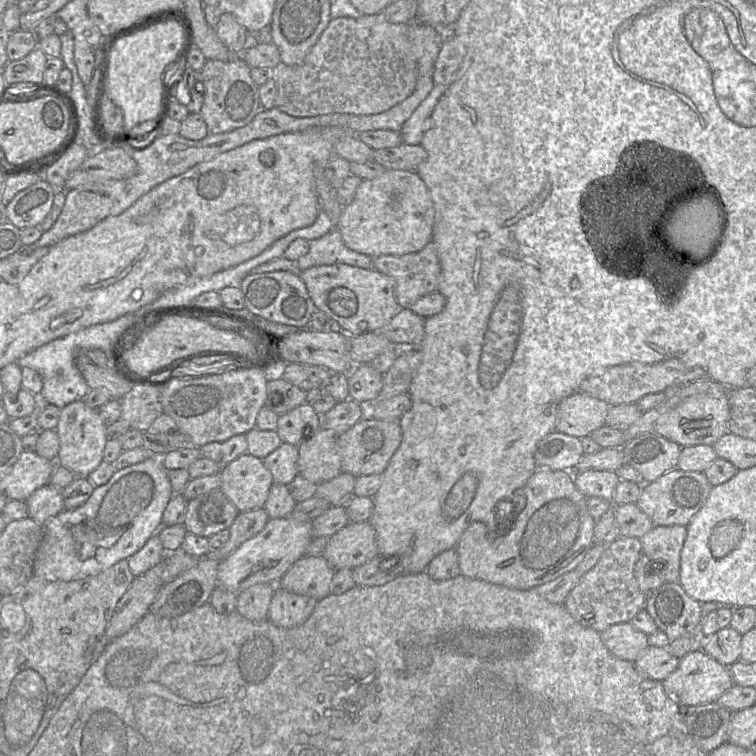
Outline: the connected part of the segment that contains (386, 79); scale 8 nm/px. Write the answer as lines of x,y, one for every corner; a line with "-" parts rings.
382,12
360,18
330,20
316,44
299,65
280,65
272,70
277,87
275,107
294,117
344,113
368,115
384,112
412,94
418,78
418,65
409,39
409,25
388,22

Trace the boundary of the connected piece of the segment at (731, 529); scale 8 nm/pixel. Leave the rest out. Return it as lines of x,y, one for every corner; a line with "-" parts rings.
736,519
718,522
709,537
709,547
714,558
721,559
738,547
743,536
743,525

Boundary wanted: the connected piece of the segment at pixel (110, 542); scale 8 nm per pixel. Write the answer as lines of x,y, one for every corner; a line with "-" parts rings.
150,457
141,463
134,464
116,471
106,484
94,488
93,493
82,506
74,510
63,510
58,515
50,518
43,524
42,526
43,538
35,557
33,576
51,582
55,581
68,582
81,580
89,576
93,576
100,572
103,572
121,560
128,559
130,556
134,555
136,552
141,550
143,546
146,544
146,542
150,539
150,537
156,534
158,530
162,527
163,512
166,509
171,498
174,496
174,494
176,493
173,493
172,491
171,484
167,476
167,472
163,467
161,459
159,457

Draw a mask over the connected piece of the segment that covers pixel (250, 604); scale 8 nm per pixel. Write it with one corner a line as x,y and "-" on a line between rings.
256,584
237,594
236,611
244,618
261,622
268,619
268,610
275,584

